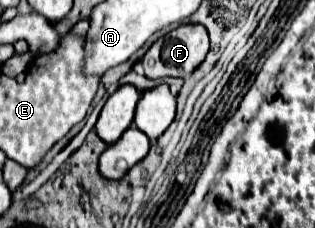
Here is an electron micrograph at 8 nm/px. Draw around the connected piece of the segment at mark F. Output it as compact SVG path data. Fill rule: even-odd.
M200 24L178 26L176 30L168 32L164 38L156 40L150 46L150 50L144 54L142 64L144 64L146 76L148 78L164 78L164 76L186 78L202 64L202 60L208 54L208 48L210 48L210 42L208 42L208 32L204 26L200 26Z

